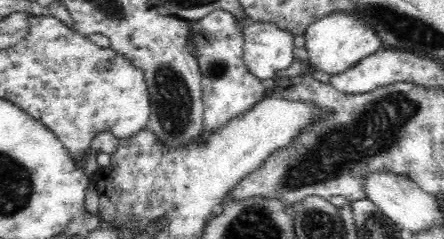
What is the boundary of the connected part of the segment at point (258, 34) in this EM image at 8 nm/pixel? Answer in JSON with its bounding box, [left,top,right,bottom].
[243,20,294,80]

